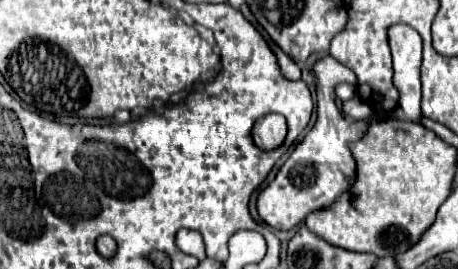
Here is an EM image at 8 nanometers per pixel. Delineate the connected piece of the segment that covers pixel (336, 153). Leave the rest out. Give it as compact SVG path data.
M327 56L315 64L315 76L317 76L317 122L313 130L297 144L287 162L279 168L275 180L269 182L257 196L257 212L261 220L267 222L271 228L289 230L297 226L301 220L305 220L309 212L329 206L345 188L353 184L355 162L351 158L347 144L359 140L365 134L367 124L373 120L373 116L369 116L367 120L349 122L343 118L341 110L333 102L335 86L339 82L357 84L357 76L352 70Z

